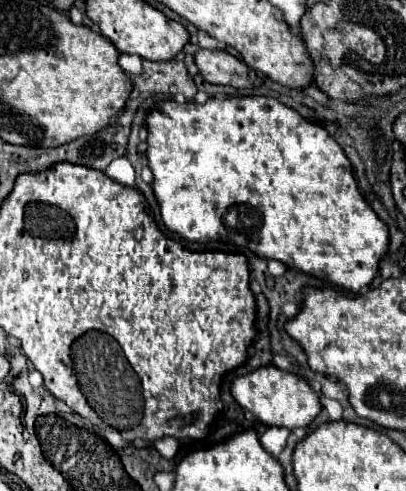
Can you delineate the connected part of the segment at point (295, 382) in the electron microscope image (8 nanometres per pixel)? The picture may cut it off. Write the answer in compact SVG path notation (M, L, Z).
M266 365L252 373L236 377L230 385L230 393L236 399L236 403L248 409L258 421L262 421L264 425L274 425L274 427L286 427L286 429L306 427L322 409L318 395L302 377L282 371L278 367L272 367L272 365Z

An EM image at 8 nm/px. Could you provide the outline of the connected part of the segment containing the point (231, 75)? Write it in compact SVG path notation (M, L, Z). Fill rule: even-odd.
M198 49L194 61L208 83L232 85L236 89L258 87L262 79L242 61L220 49Z

